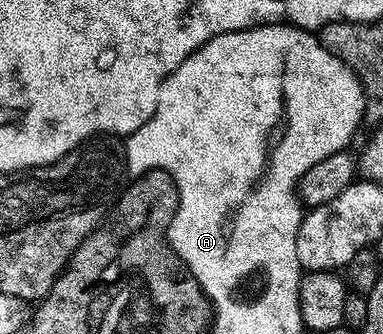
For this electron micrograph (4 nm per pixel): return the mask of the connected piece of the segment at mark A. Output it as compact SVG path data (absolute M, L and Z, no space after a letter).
M273 24L271 26L254 26L250 30L231 30L211 38L202 48L198 48L166 80L160 85L158 92L158 108L154 108L154 116L142 124L133 134L126 138L126 170L132 176L144 176L154 170L165 170L174 176L178 184L178 213L174 216L174 224L166 231L166 241L173 246L187 266L190 273L198 280L204 293L215 305L224 305L236 290L255 270L261 270L262 286L270 286L272 281L272 298L300 298L300 279L302 269L295 252L296 237L299 234L302 219L302 203L297 197L298 183L314 164L326 160L330 156L349 149L356 129L362 126L364 116L364 90L356 79L356 74L346 63L338 60L329 52L324 43L313 31L302 30L299 26Z

